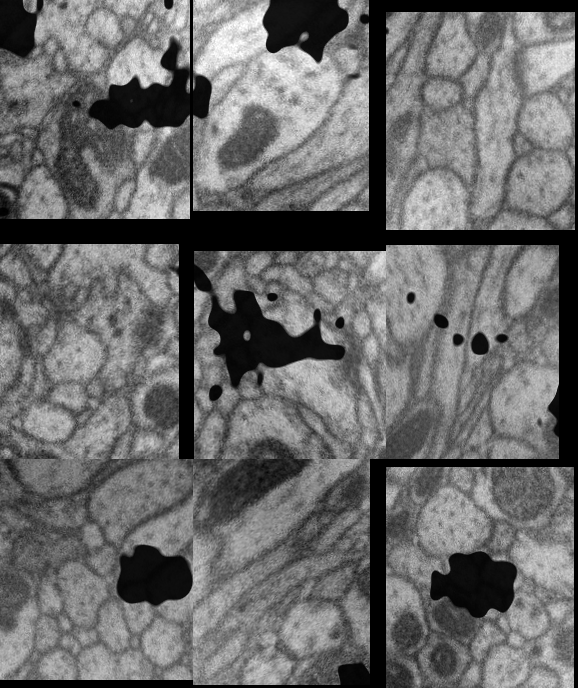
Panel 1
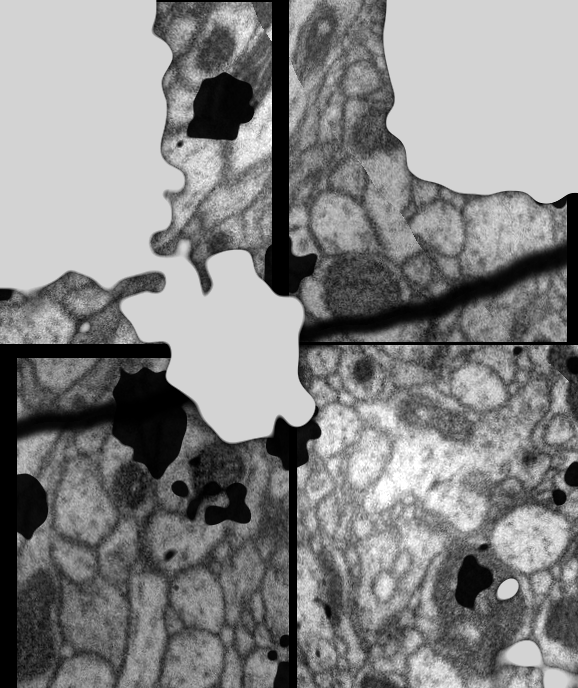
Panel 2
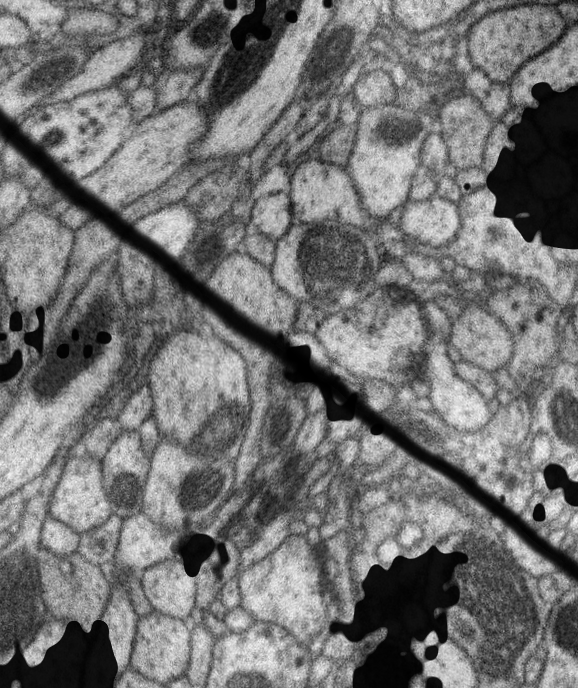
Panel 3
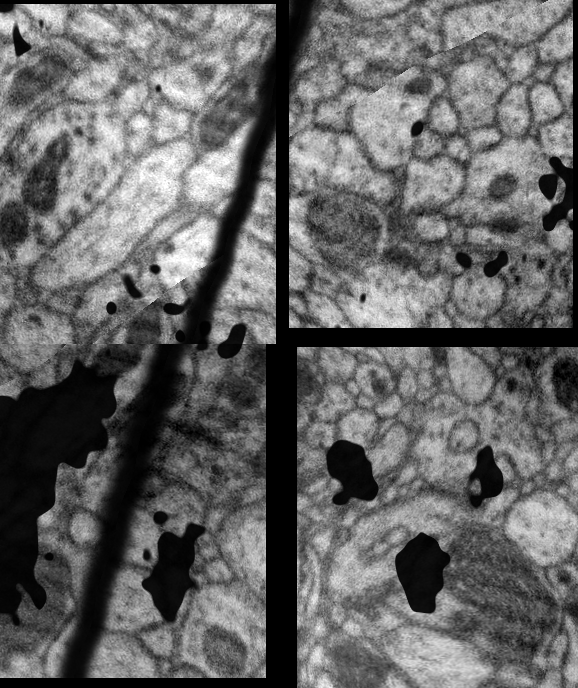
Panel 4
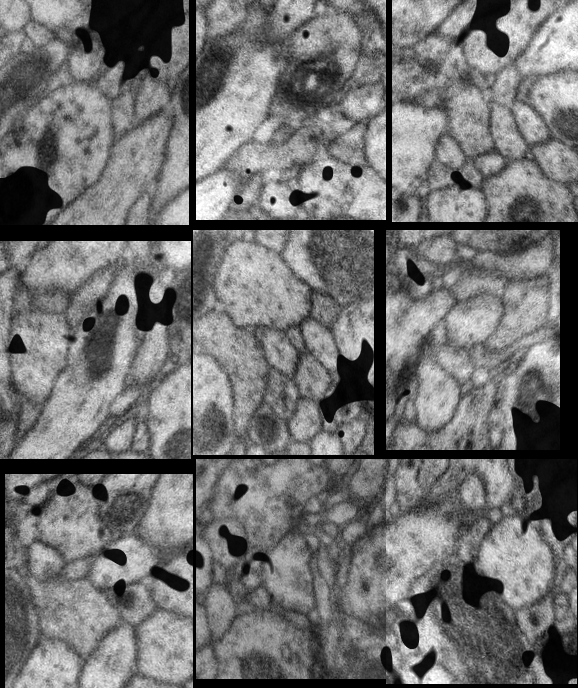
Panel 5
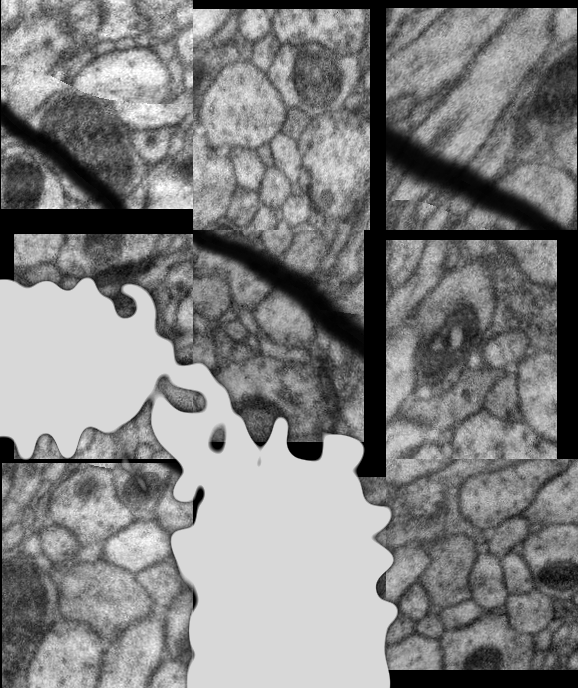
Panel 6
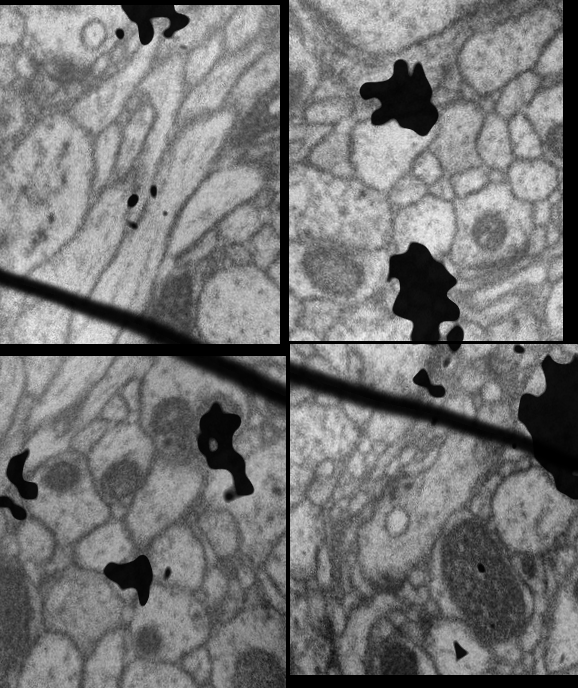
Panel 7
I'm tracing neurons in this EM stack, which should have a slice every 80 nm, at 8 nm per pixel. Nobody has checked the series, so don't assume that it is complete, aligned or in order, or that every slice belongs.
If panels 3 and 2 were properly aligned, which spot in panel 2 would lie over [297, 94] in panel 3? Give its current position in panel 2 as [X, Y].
[301, 123]

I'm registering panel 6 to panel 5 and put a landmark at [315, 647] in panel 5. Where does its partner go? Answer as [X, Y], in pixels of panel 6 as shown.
[324, 384]

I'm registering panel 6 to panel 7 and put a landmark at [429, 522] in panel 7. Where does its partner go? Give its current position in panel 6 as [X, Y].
[30, 99]

